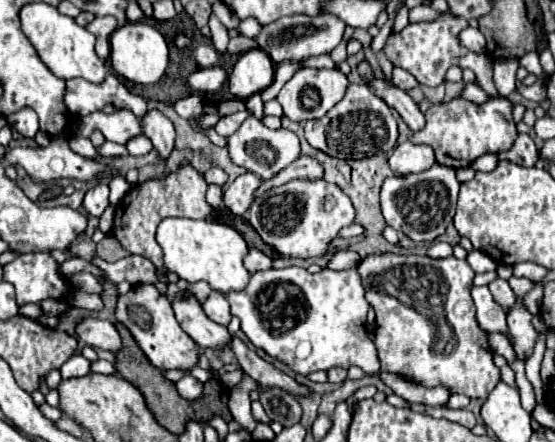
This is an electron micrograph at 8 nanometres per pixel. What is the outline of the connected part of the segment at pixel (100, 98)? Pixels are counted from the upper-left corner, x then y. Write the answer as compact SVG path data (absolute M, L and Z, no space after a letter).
M108 74L100 85L94 85L86 79L68 79L66 81L66 93L64 93L64 105L74 117L88 115L96 109L102 109L104 105L116 105L126 107L134 115L146 113L146 99L140 95L132 95L126 85L118 81L118 76Z

